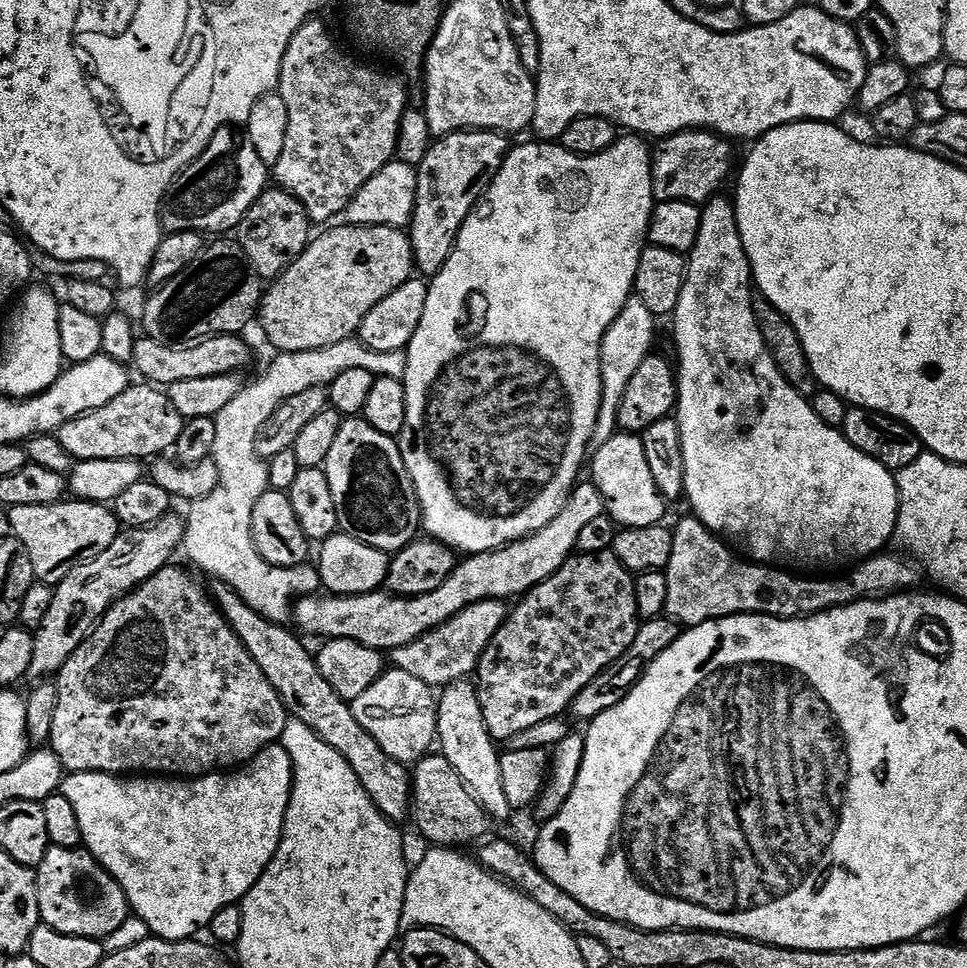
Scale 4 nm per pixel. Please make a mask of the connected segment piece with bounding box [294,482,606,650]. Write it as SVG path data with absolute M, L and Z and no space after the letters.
M591 482L577 483L563 510L548 526L533 533L532 536L523 536L521 540L512 541L505 548L495 548L493 552L477 552L461 559L457 563L456 569L450 574L450 578L446 578L446 582L443 582L438 590L433 590L421 596L395 596L387 590L363 592L360 596L337 596L335 594L301 596L294 604L294 621L296 620L297 624L295 624L295 627L305 637L320 636L319 638L324 640L353 640L362 646L370 646L381 650L406 646L417 640L422 634L442 626L450 618L454 618L454 614L466 610L466 606L477 604L483 600L508 602L511 601L511 596L519 598L525 592L529 592L532 589L532 580L537 580L540 584L546 578L550 578L577 551L576 543L584 527L592 519L603 517L605 512L604 499L596 485Z

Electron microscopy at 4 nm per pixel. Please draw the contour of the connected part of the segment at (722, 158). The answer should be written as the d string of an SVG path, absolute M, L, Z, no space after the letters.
M689 130L665 136L657 144L652 152L652 195L657 201L685 200L703 205L723 189L720 187L732 168L733 148L725 137L707 130Z

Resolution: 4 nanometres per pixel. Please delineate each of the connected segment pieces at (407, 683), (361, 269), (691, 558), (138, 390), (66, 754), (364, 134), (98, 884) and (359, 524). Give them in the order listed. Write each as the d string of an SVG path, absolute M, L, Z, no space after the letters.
M397 668L383 672L366 694L358 694L358 698L351 701L352 713L358 718L362 730L366 730L366 734L370 734L390 758L405 766L415 765L417 760L433 751L438 740L437 703L433 689L422 682L422 678L414 678L414 674L406 674Z
M345 223L343 227L324 230L329 232L322 233L317 240L315 237L307 250L267 285L258 309L258 324L264 327L277 353L318 350L353 339L359 333L366 314L370 314L370 310L374 310L382 298L394 294L398 286L413 279L412 241L407 231L390 228L386 224L370 226Z
M695 518L675 525L672 537L674 548L666 569L664 612L681 626L701 624L723 616L777 616L783 620L813 616L816 612L825 612L839 604L851 604L853 600L873 594L915 589L921 576L911 559L903 555L877 554L849 567L845 576L836 576L833 580L811 580L808 574L797 574L779 566L757 564L741 558L721 537Z
M147 382L133 383L114 402L106 402L98 410L90 410L62 426L59 430L62 446L72 455L73 461L94 458L130 458L147 461L147 456L160 458L175 449L186 423L174 410L167 391Z
M169 566L154 574L146 582L120 597L108 609L88 638L74 650L74 654L63 664L55 681L58 690L58 710L54 710L54 730L50 741L51 751L60 759L60 764L69 773L106 772L109 774L159 774L164 778L199 778L217 770L235 770L254 759L264 748L279 741L286 730L290 713L285 708L278 690L270 686L266 674L254 662L246 646L234 634L223 612L194 577L177 566Z
M320 18L307 20L294 34L294 38L290 38L290 46L286 46L286 54L282 58L280 86L278 89L278 95L282 98L282 102L286 102L286 114L288 115L286 146L282 146L282 158L278 158L278 162L274 166L274 180L279 187L285 188L291 196L298 198L298 202L302 202L309 221L316 223L317 220L318 223L327 225L332 222L327 222L327 220L334 219L339 212L340 215L347 213L348 203L354 198L354 194L358 194L358 190L362 190L362 186L366 186L366 182L370 182L370 178L374 178L374 174L378 174L378 170L382 170L387 164L392 163L396 154L398 130L402 126L402 114L407 112L410 107L407 88L409 85L399 75L396 76L391 76L388 72L379 72L376 68L367 68L366 65L359 64L356 60L351 60L336 45L335 38L328 33L327 26L320 21Z
M49 847L35 874L41 921L62 934L103 942L128 920L130 909L122 886L83 847Z
M363 418L345 419L338 438L334 438L334 447L326 454L323 470L330 482L330 494L334 494L334 510L338 510L339 531L343 535L353 536L359 544L385 554L401 552L417 539L422 528L418 488L406 470L406 462L402 462L399 443L393 437L374 430Z

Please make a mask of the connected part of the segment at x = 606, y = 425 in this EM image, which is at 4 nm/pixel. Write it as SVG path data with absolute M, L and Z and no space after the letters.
M630 298L624 304L624 309L614 318L614 322L606 330L604 341L600 347L600 369L602 370L602 402L598 410L598 422L594 426L592 441L588 444L589 453L602 450L610 438L617 435L618 406L622 402L622 394L626 394L626 386L630 386L630 378L634 378L638 366L653 351L652 339L656 336L657 317L653 316L642 302Z

